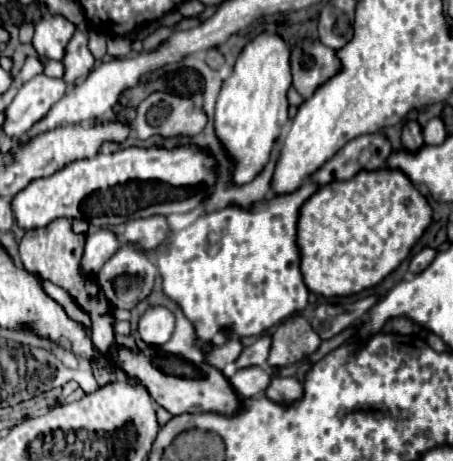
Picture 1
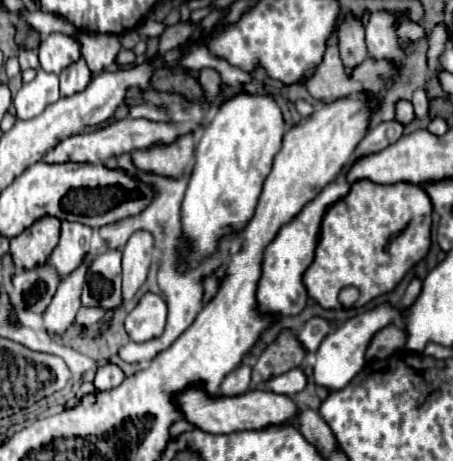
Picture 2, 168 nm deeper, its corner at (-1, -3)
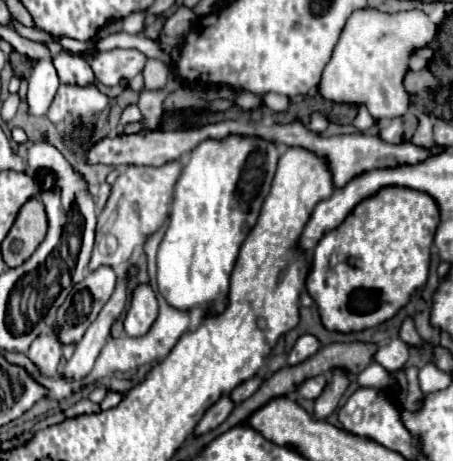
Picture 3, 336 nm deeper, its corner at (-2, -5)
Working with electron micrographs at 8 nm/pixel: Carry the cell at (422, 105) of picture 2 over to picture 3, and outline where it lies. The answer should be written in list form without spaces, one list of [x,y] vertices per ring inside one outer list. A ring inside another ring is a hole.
[[[420,114],[418,118],[420,118],[420,124],[418,124],[418,130],[416,130],[412,142],[414,142],[416,146],[426,146],[426,150],[430,150],[430,148],[434,148],[432,122],[430,122],[430,118],[428,118],[426,114]]]

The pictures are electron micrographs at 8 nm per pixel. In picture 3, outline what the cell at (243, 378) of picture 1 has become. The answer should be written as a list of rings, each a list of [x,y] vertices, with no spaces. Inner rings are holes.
[[[320,374],[320,376],[316,376],[316,378],[310,378],[310,380],[306,380],[302,386],[300,386],[300,396],[304,396],[304,398],[310,398],[310,400],[316,400],[320,394],[322,394],[322,390],[326,388],[326,382],[328,382],[328,376],[326,374]]]

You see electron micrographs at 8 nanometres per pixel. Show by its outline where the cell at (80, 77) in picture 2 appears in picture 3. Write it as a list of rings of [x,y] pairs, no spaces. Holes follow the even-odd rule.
[[[60,84],[46,118],[52,124],[60,124],[68,116],[96,114],[96,112],[104,110],[106,104],[108,104],[108,96],[102,94],[94,84],[88,84],[88,86]]]

